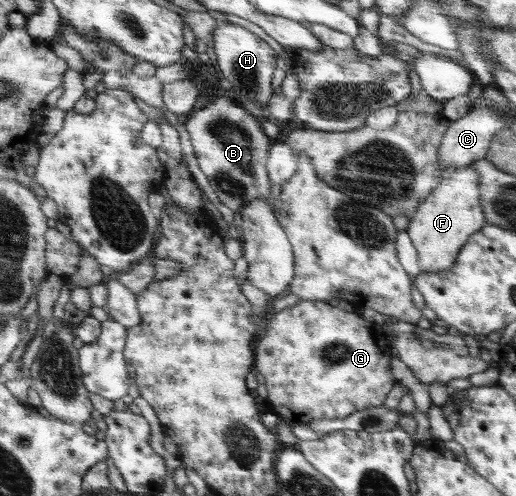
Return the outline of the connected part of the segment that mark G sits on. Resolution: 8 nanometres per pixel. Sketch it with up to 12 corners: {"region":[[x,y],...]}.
{"region":[[327,301],[274,314],[265,404],[288,424],[381,406],[383,324]]}

